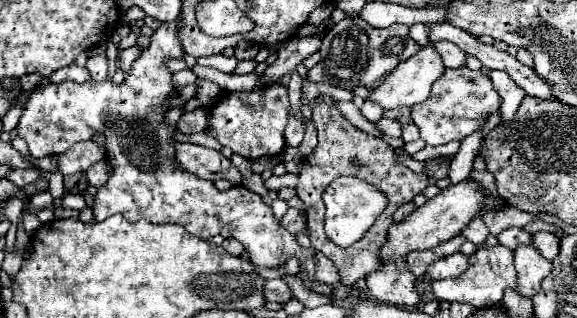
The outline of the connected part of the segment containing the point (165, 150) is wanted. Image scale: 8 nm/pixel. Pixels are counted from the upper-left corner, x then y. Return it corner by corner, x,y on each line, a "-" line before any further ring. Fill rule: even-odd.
180,19
172,23
162,23
158,31
150,37
150,47
140,53
140,57
134,61
130,75
122,84
115,84
111,80
90,81
88,83
76,83
76,81
64,81
60,85
46,85
32,93
28,99
24,113
18,123
18,137
22,137
28,143
32,157
46,157
46,155
60,155
68,147
72,147
78,141
88,141
96,131
104,131
106,135
106,149
108,149
108,163
112,165
112,175
106,181
104,187
98,189
92,211
96,221
104,221
114,213
124,215
128,221
140,221
140,217
152,221
152,223
176,223
186,227
188,233
200,235
202,239
210,239
216,233
222,237
234,237
238,239
248,255
250,261
256,267
268,267
278,269
282,267
290,257
298,257
300,271
296,273
296,279
302,283
308,283
314,293
320,295
332,295
336,291
334,285
322,283
316,279
316,249
304,249
292,233
288,233
282,225
278,225
270,205
262,201
262,197
244,185
236,185
228,191
218,191
212,181
202,181
192,173
182,171
174,165
174,127
164,125
164,105
168,95
172,93
172,73
168,71
166,63
170,59
184,59
184,49
180,47

